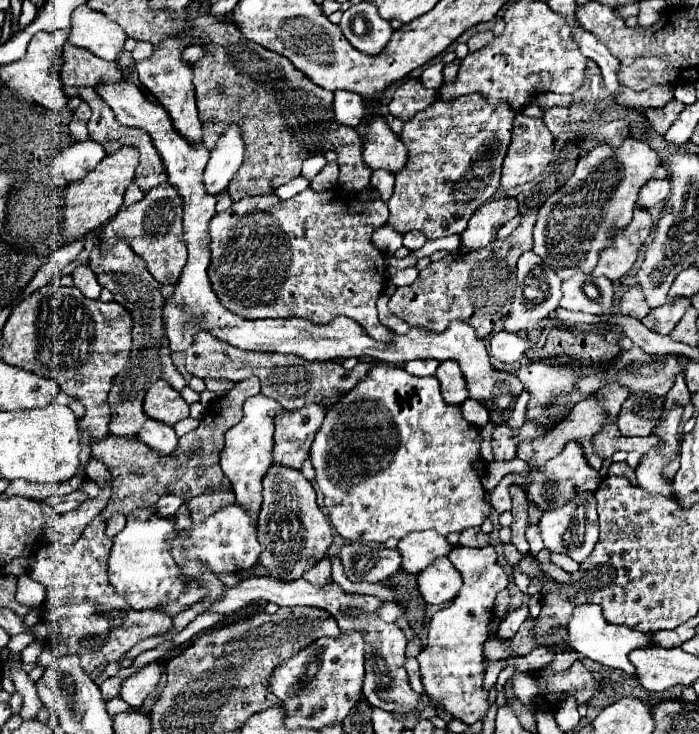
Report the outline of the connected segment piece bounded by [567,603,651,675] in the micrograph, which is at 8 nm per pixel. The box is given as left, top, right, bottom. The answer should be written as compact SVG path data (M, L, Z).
M591 603L573 607L571 619L567 623L567 631L569 631L569 645L575 651L579 651L581 655L585 655L585 657L589 657L589 659L593 659L593 661L597 661L601 665L621 669L621 671L625 671L629 675L635 675L635 667L629 663L627 653L637 649L637 647L651 645L649 635L633 631L627 625L609 625L607 621L603 621L603 613L601 613L599 605L591 605Z

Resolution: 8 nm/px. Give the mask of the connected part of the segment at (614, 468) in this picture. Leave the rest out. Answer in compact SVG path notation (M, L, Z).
M611 463L611 467L609 467L609 475L627 477L633 485L637 483L637 481L635 481L635 473L633 473L633 469L631 469L627 463Z

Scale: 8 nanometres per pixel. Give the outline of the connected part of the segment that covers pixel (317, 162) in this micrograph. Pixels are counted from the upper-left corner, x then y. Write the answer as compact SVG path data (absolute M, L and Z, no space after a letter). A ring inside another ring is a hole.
M315 153L315 157L307 157L307 161L303 161L303 171L301 175L307 177L309 181L325 167L325 153Z

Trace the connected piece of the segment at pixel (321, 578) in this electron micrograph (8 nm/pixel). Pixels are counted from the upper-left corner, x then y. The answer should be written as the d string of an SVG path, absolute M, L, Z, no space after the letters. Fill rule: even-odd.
M325 557L319 563L315 563L311 569L307 569L307 573L303 573L303 579L313 583L313 585L317 585L317 587L327 583L329 577L331 577L331 559L329 557Z

